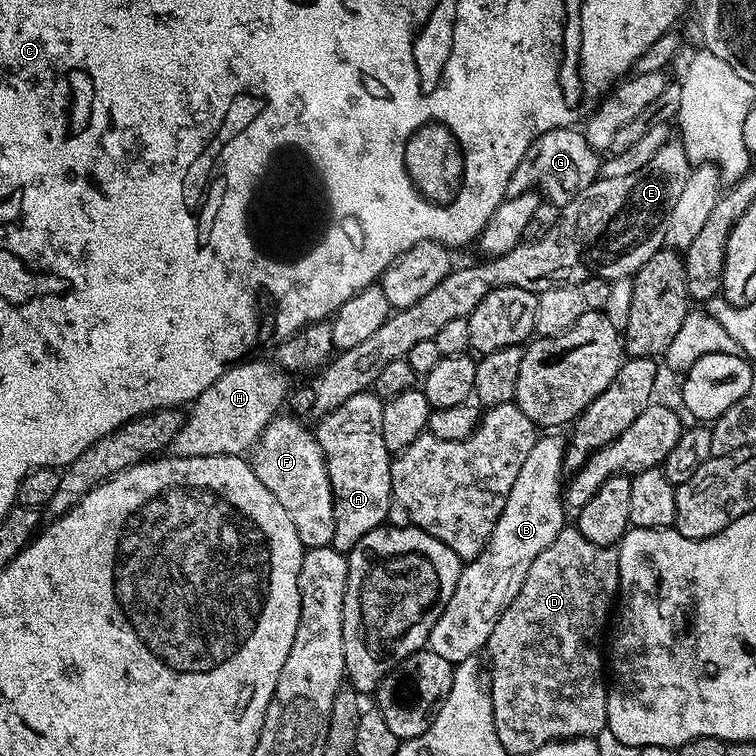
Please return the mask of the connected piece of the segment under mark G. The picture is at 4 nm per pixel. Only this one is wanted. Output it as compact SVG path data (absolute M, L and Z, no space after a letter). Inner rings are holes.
M571 127L547 131L531 144L522 162L515 168L507 183L506 198L538 189L549 203L564 207L571 204L584 187L599 177L601 163L599 153L588 145L579 129Z

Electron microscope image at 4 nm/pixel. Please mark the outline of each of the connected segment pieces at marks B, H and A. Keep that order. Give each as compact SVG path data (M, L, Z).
M544 434L534 442L534 450L530 450L526 462L522 462L522 470L518 470L518 478L514 478L514 486L510 486L506 506L482 554L461 567L458 586L454 586L454 594L450 602L446 602L442 618L438 618L434 630L430 630L427 651L446 658L453 666L476 656L479 648L481 651L487 645L506 606L518 598L518 590L522 590L522 582L526 582L526 573L534 558L538 558L538 554L542 554L542 550L546 550L565 528L562 480L560 484L565 443L565 437L560 434Z
M253 358L247 362L232 365L202 394L193 400L184 417L182 430L174 434L170 445L174 456L244 456L255 445L264 432L264 427L285 407L290 391L289 377L283 368L275 363L267 364L264 358Z
M359 392L314 424L332 487L334 538L331 547L345 554L352 552L370 530L381 527L390 514L394 456L386 450L386 441L382 438L383 409L384 401L375 392Z

